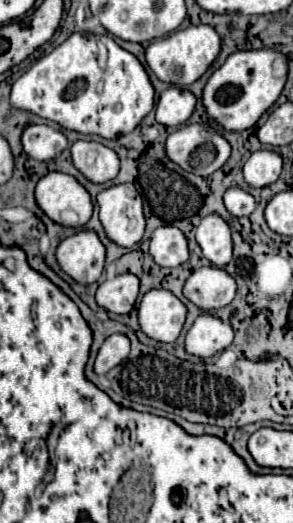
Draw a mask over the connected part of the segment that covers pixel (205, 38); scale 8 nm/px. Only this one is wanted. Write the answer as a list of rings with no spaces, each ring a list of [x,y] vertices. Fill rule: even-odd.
[[[189,26],[185,30],[177,30],[165,38],[153,40],[145,48],[145,60],[147,66],[155,72],[155,76],[161,82],[175,84],[179,88],[185,88],[187,84],[193,84],[217,58],[221,50],[221,38],[211,26]]]

